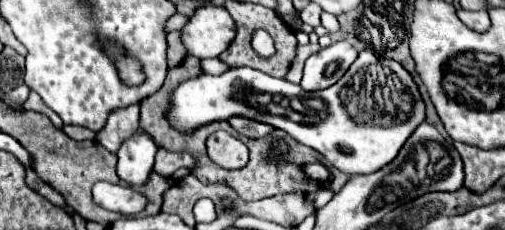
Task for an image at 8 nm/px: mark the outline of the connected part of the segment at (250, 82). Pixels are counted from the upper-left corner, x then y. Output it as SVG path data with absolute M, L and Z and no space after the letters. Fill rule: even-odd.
M363 50L337 84L319 92L305 92L297 84L267 76L259 70L229 68L219 76L199 74L191 80L181 82L169 92L169 102L171 106L165 110L165 118L169 120L171 128L177 130L179 134L193 134L205 124L229 120L233 116L243 116L287 132L299 144L305 144L323 154L337 170L349 176L373 174L383 166L387 166L397 156L405 140L413 134L413 130L425 120L425 104L409 72L395 60L377 58L371 50Z

